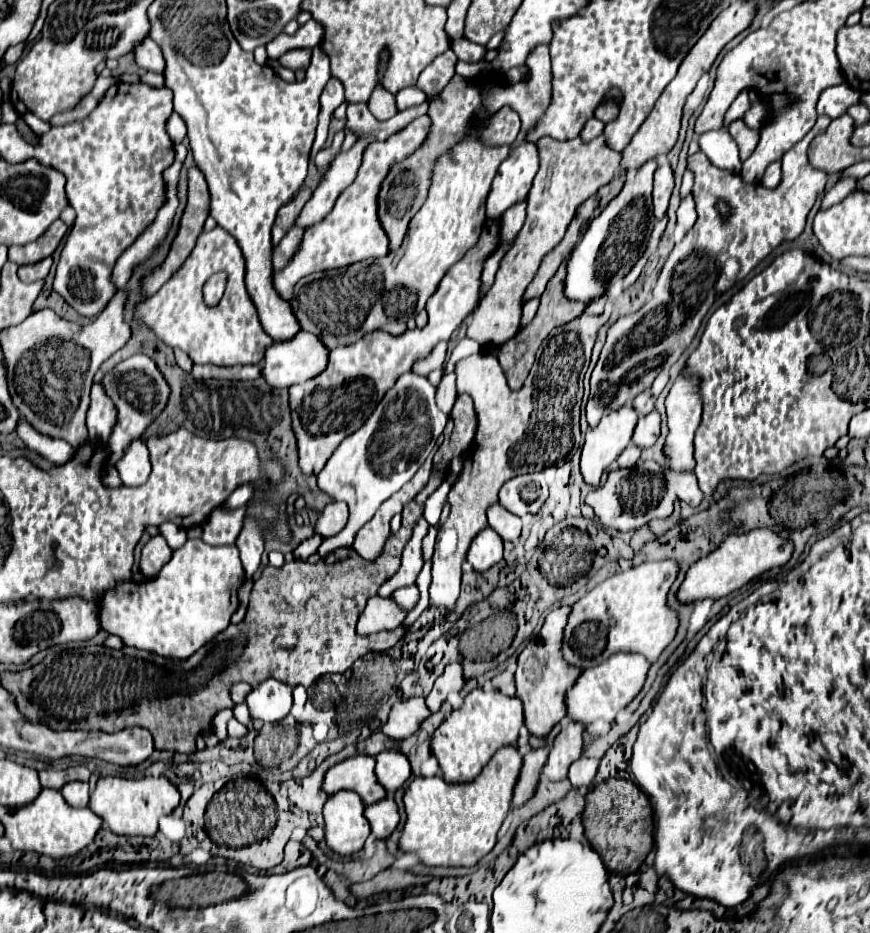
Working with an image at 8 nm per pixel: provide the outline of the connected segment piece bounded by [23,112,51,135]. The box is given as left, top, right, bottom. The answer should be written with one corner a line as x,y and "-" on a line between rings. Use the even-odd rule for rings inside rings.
31,112
24,114
23,119
37,135
47,133
51,129
49,122
40,120
34,114
31,114

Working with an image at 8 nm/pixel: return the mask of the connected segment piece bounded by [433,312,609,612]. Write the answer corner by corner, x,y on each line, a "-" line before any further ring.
609,314
601,316
577,316
565,328
557,330
553,336
549,336
543,344
541,356
547,356
547,372
531,372
525,380
521,390
511,390
505,382
503,370
497,362
497,356
493,354
473,354
469,358
463,358
455,364
457,374
457,390
467,392
475,402
477,412
477,432
473,438
471,448
461,456
463,458
463,470
459,480
453,484
449,492
449,518
445,520
445,526
439,530
439,538
435,544
433,554
433,604
445,606
449,612
455,608
459,598
459,582
461,582
461,564
465,560
465,554
469,550
469,544
473,538
487,528
487,508
497,504
497,492
513,476
529,474
529,472
541,472
545,466
549,466
547,452
553,450
553,464
559,460
563,462
575,448
579,448
581,432
579,432
579,410
581,410
581,398
583,398
583,376
587,372
589,360
591,360
591,348
595,344
597,332
607,324

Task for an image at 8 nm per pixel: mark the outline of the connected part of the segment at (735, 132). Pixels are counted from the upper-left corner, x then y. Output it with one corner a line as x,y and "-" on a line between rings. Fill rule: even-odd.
739,118
739,120
733,120
727,130
729,130
731,138
733,138
733,140
737,142
737,146
739,146
739,158
741,158
741,162
747,160
747,158
751,156
751,152
755,150
755,144
759,142
759,132
751,130
741,118

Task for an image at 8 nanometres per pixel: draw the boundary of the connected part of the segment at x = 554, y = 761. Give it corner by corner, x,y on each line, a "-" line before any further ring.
567,722
561,734
555,738
549,760
543,772
551,778
551,782
559,782
567,778
569,766
581,758
583,750
583,726
579,722

